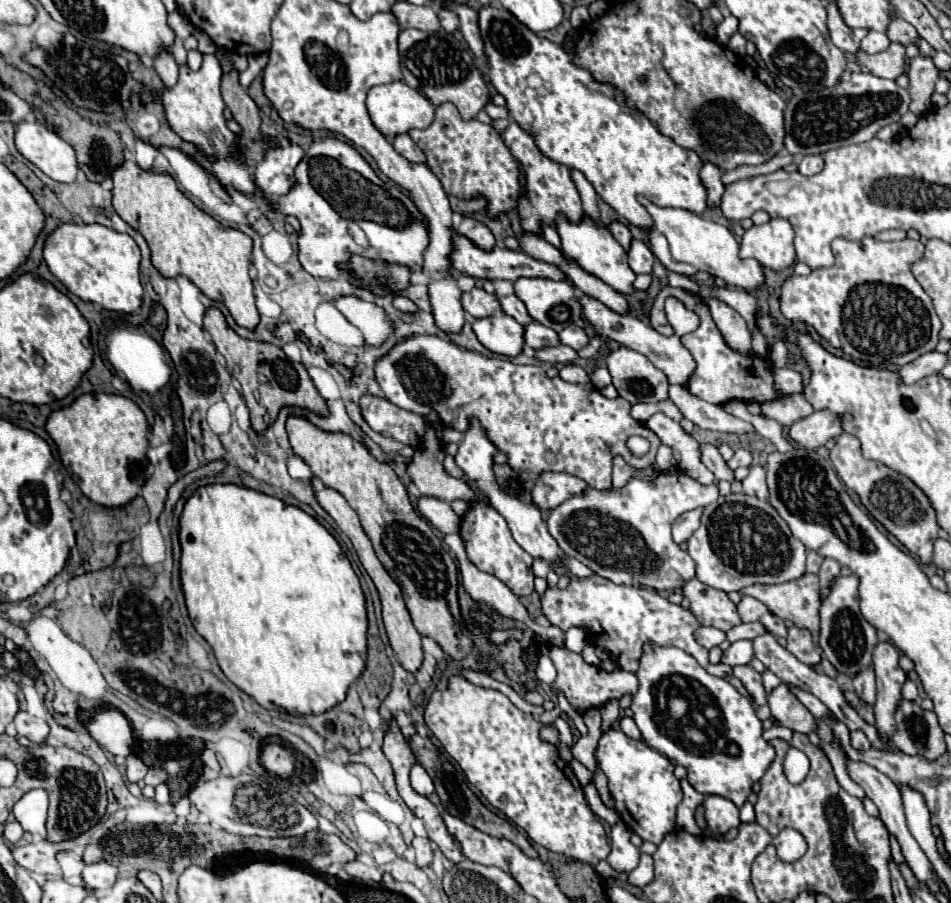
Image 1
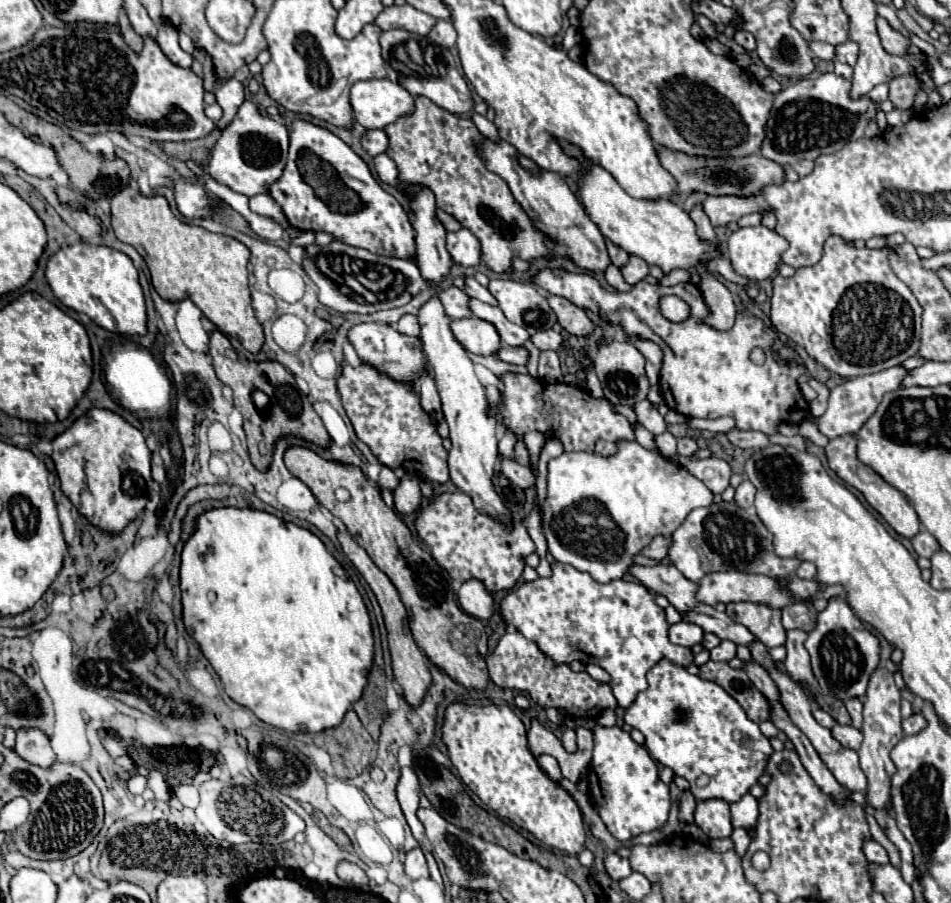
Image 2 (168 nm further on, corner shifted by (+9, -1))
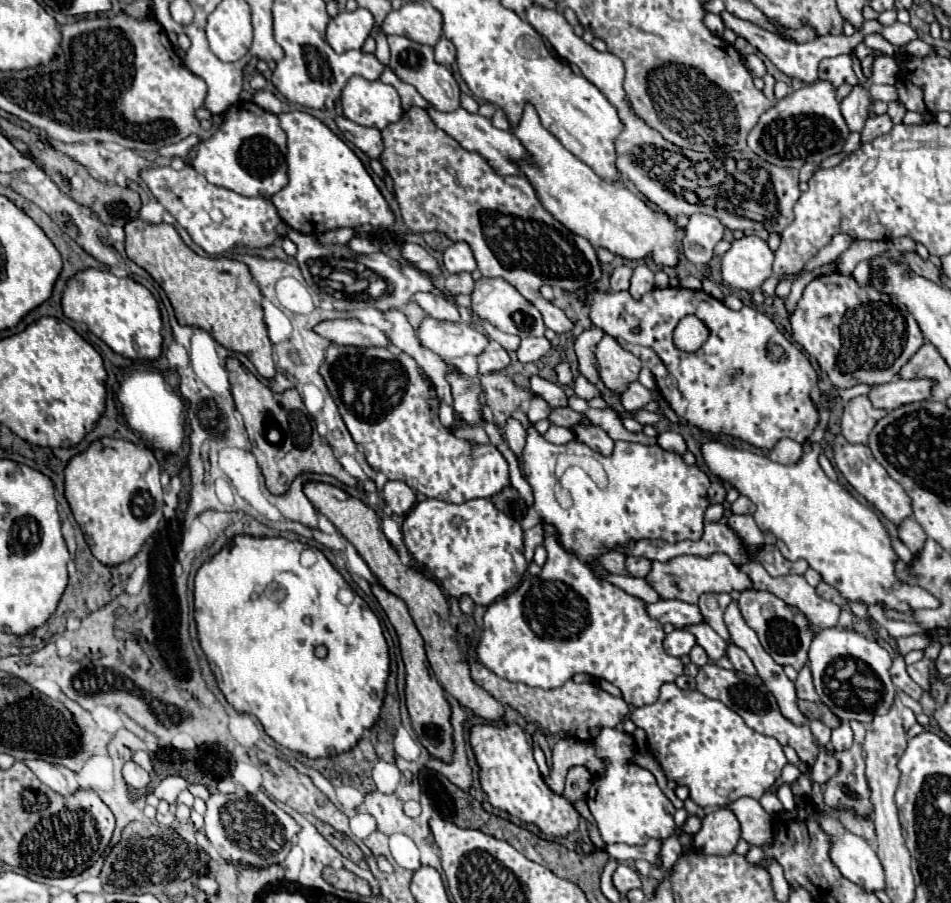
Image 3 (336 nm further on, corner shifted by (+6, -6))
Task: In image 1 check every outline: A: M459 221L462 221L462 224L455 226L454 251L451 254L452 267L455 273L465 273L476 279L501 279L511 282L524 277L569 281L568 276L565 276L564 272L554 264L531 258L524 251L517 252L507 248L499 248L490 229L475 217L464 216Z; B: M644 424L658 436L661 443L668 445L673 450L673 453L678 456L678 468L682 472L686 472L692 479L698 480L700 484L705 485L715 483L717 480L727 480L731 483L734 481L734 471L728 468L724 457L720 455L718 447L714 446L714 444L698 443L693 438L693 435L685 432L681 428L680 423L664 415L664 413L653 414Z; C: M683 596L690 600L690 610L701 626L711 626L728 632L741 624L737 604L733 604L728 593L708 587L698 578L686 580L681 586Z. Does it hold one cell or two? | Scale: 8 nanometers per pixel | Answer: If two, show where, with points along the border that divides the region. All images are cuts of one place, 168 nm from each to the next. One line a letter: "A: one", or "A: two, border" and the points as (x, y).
A: two, border (455, 233), (457, 232), (467, 237), (475, 245), (486, 251), (496, 246)
B: two, border (699, 443), (699, 460), (714, 476), (715, 480)
C: one

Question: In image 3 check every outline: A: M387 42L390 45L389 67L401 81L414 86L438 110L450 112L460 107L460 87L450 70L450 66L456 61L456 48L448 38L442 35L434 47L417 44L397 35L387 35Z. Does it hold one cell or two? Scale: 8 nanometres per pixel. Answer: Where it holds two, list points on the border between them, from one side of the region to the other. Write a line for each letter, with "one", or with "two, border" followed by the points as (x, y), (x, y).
A: two, border (433, 47), (434, 59), (449, 69)

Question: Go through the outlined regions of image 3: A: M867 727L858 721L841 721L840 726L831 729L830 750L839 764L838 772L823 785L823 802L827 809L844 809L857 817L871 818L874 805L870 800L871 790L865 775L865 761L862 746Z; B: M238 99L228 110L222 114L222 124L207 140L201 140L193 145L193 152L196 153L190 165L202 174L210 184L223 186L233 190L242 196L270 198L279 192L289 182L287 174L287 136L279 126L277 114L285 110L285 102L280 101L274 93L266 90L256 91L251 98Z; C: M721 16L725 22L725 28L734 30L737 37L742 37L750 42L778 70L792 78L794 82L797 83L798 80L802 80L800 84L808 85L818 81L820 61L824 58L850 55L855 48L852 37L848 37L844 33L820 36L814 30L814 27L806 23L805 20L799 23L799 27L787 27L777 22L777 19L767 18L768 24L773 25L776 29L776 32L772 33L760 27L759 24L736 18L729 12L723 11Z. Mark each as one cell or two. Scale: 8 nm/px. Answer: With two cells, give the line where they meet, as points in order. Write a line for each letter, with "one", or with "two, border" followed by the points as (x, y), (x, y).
A: two, border (849, 721), (852, 732), (852, 744), (847, 749), (832, 750)
B: two, border (249, 99), (263, 109), (276, 115)
C: two, border (776, 32), (779, 37), (796, 43), (813, 40), (818, 34)

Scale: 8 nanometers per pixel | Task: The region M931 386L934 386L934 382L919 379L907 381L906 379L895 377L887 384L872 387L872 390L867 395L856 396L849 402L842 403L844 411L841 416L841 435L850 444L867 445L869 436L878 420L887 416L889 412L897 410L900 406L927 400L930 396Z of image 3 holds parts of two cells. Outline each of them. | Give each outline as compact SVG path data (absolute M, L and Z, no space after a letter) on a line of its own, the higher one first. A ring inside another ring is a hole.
M895 377L887 384L872 387L872 390L867 393L867 398L874 409L886 410L889 413L905 404L927 400L931 386L934 386L934 382L919 379L907 381Z
M867 395L856 396L842 406L841 435L850 444L867 445L878 420L889 414L886 410L874 409Z

